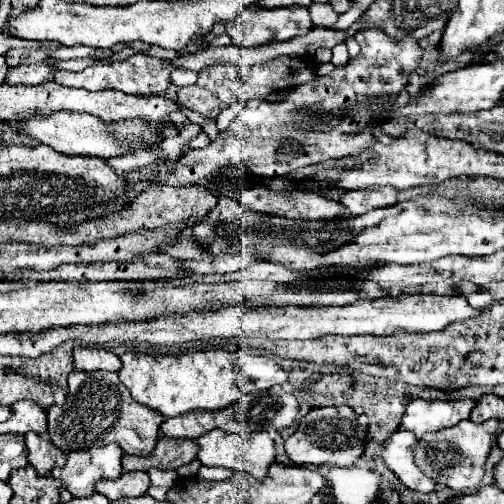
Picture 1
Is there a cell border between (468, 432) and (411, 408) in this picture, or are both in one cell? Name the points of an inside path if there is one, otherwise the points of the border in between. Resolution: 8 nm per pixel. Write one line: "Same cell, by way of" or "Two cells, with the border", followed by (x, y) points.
Two cells, with the border (417, 439), (421, 439), (427, 432), (441, 431), (443, 428), (455, 427), (458, 423), (461, 423), (465, 420), (469, 420)

